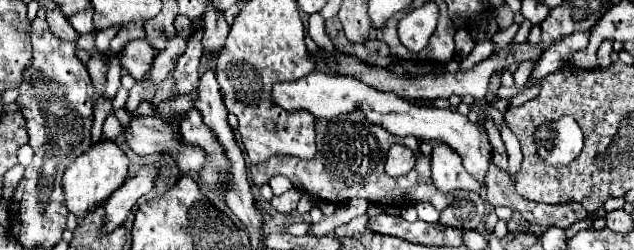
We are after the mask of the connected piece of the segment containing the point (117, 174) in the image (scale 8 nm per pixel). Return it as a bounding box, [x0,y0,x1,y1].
[63,141,129,217]

